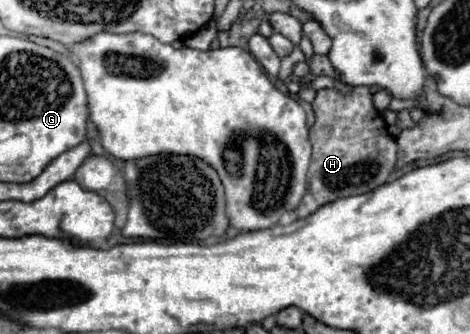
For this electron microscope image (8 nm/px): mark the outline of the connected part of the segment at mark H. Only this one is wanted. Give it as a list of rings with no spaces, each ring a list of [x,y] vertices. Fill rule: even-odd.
[[[356,86],[352,94],[344,96],[336,90],[318,90],[318,96],[312,102],[316,122],[310,128],[310,142],[312,142],[312,164],[308,170],[308,192],[304,194],[296,214],[298,218],[306,218],[316,212],[320,206],[334,202],[338,198],[354,196],[370,192],[392,178],[396,166],[396,138],[386,130],[386,122],[380,112],[374,108],[372,92],[368,86]]]

